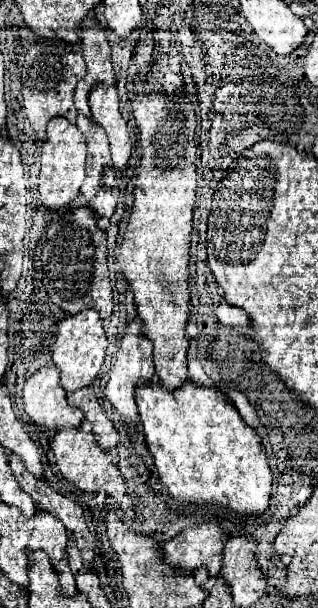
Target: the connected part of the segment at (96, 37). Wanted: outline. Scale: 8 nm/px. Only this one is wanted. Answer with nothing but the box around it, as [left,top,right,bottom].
[73,18,115,118]

